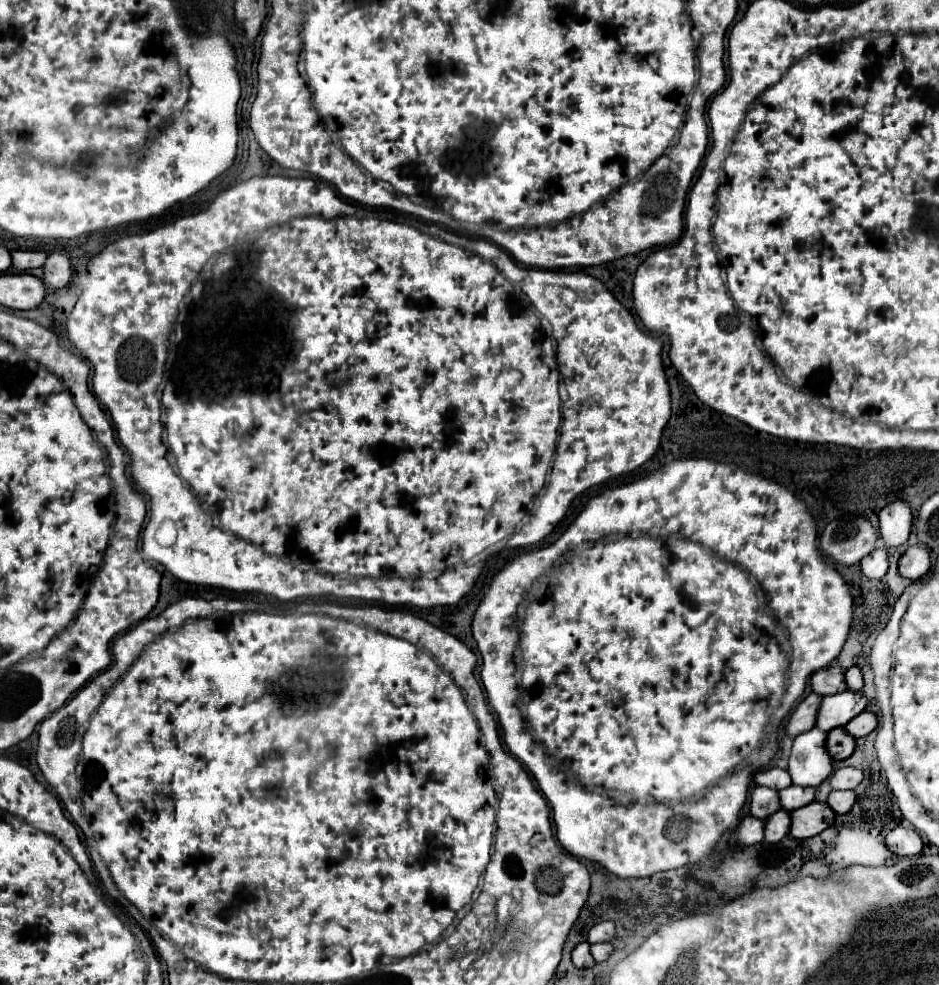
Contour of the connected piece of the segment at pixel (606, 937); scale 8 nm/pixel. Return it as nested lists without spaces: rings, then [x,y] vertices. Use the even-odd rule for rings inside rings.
[[[604,920],[604,922],[598,922],[598,924],[594,924],[594,926],[590,928],[590,932],[588,932],[588,942],[590,942],[590,944],[610,942],[614,936],[616,936],[616,926],[614,926],[614,922]]]

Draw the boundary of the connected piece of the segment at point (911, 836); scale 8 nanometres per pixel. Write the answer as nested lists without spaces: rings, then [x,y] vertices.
[[[898,826],[886,834],[886,846],[898,856],[916,856],[922,850],[922,840],[914,830]]]

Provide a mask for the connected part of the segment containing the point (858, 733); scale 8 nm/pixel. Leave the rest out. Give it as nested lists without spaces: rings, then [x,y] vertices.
[[[860,712],[856,718],[852,718],[852,722],[848,722],[848,728],[846,732],[852,736],[852,738],[864,738],[868,736],[872,730],[876,728],[876,716],[872,712]]]

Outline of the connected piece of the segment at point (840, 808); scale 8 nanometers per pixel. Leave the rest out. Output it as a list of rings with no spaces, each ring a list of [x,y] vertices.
[[[844,790],[844,792],[830,792],[826,804],[828,804],[836,814],[846,814],[846,812],[850,812],[854,800],[856,800],[856,794],[854,794],[852,790]]]

